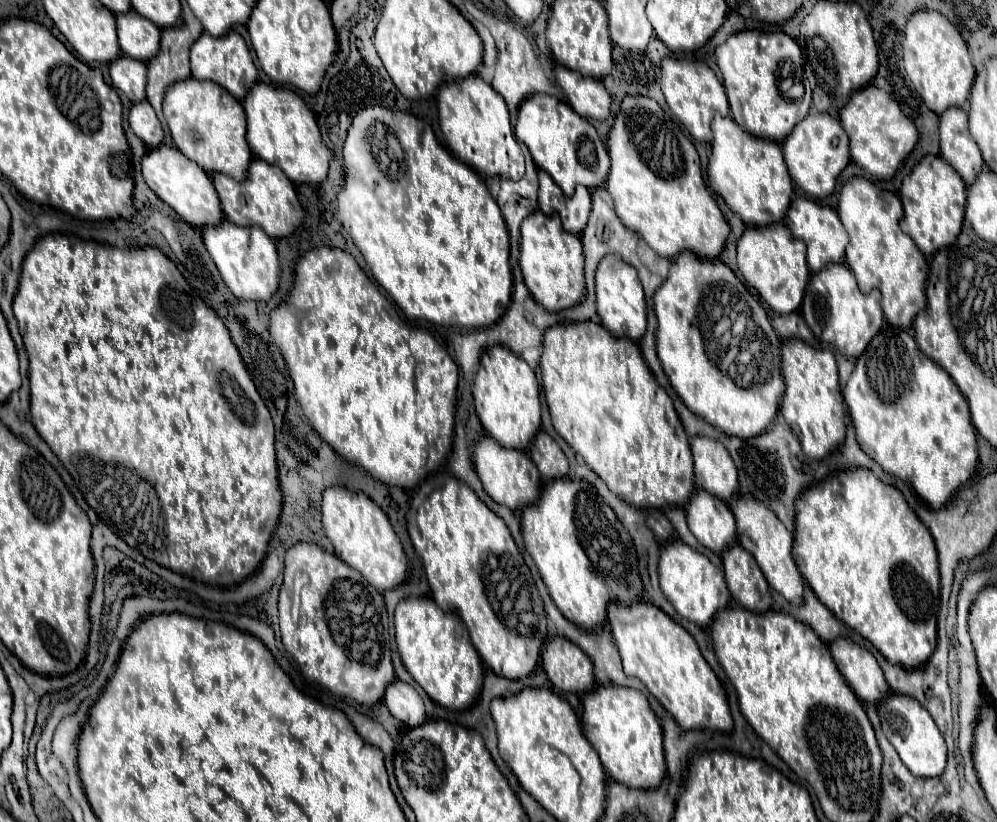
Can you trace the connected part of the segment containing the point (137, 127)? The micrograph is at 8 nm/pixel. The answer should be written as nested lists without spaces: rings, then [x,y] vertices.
[[[142,100],[138,104],[132,104],[130,116],[128,116],[130,128],[134,130],[136,136],[140,136],[150,148],[156,148],[162,144],[162,128],[160,128],[160,120],[154,114],[154,108],[150,106],[150,102]]]

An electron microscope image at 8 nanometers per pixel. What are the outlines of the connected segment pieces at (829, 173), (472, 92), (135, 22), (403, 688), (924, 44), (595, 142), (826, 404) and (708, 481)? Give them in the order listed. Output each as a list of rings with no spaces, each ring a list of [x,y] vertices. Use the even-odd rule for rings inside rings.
[[[826,112],[808,114],[798,126],[794,126],[790,138],[784,144],[784,160],[796,186],[800,186],[812,198],[826,198],[834,192],[840,172],[850,162],[848,138],[836,118]]]
[[[472,74],[452,82],[444,82],[438,88],[438,116],[446,144],[460,162],[466,162],[472,170],[486,176],[524,176],[524,154],[514,136],[510,114],[504,98],[480,76]]]
[[[130,10],[130,14],[116,14],[116,26],[124,56],[146,62],[158,52],[162,30],[154,22],[142,18],[138,12]]]
[[[398,678],[386,688],[384,704],[388,706],[390,714],[396,720],[400,720],[408,726],[420,726],[426,718],[424,702],[422,702],[420,694],[410,684],[406,684]]]
[[[918,10],[908,16],[902,52],[906,74],[930,110],[942,114],[942,110],[946,110],[948,106],[964,106],[970,96],[970,86],[974,82],[976,72],[966,42],[940,12]]]
[[[534,94],[522,102],[516,120],[516,136],[528,146],[536,166],[546,170],[566,196],[572,196],[578,184],[588,190],[602,186],[608,176],[610,156],[596,128],[586,118],[574,114],[566,102],[554,96]]]
[[[792,338],[782,346],[782,374],[786,392],[782,398],[782,416],[800,438],[806,456],[822,460],[840,448],[846,434],[846,406],[838,384],[838,368],[830,350],[816,350],[804,340]]]
[[[694,436],[690,440],[694,458],[694,484],[728,502],[738,492],[738,472],[722,442]]]

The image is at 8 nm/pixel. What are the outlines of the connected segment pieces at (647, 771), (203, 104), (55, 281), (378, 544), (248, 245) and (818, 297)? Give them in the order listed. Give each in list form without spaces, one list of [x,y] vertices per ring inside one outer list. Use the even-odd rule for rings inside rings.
[[[604,684],[582,696],[582,732],[600,756],[604,770],[630,788],[658,788],[664,774],[662,728],[646,696],[634,688]]]
[[[196,78],[176,82],[166,90],[164,118],[176,148],[186,158],[210,174],[222,172],[236,180],[246,178],[246,170],[252,160],[252,152],[246,142],[246,116],[240,100],[236,100],[228,90],[222,90],[222,86],[214,82]]]
[[[65,234],[42,236],[30,254],[22,262],[22,274],[18,284],[18,294],[14,298],[14,316],[20,326],[20,334],[30,358],[30,414],[38,434],[52,448],[58,460],[74,478],[78,490],[84,494],[86,502],[94,512],[110,526],[126,544],[134,550],[140,550],[146,558],[158,562],[164,568],[170,568],[178,574],[198,578],[210,586],[236,586],[252,576],[252,570],[264,560],[268,540],[276,528],[278,514],[282,508],[282,496],[278,486],[278,468],[274,452],[274,422],[262,402],[258,390],[250,384],[252,380],[244,376],[242,364],[228,364],[240,358],[236,346],[230,340],[230,334],[224,322],[206,308],[192,286],[180,274],[176,264],[164,256],[156,246],[146,248],[114,248],[94,240],[76,238],[70,240]],[[220,372],[240,374],[238,382],[242,384],[242,394],[236,392],[234,380],[216,376]]]
[[[330,486],[322,492],[322,526],[332,542],[334,554],[350,568],[358,570],[376,590],[390,590],[402,584],[408,572],[408,560],[402,544],[382,508],[364,492],[350,492],[342,486]]]
[[[222,220],[216,226],[208,226],[202,230],[202,238],[206,244],[206,250],[210,252],[214,264],[218,266],[226,286],[232,290],[236,298],[244,300],[268,300],[280,280],[280,262],[278,262],[278,252],[276,244],[266,232],[258,226],[242,228],[236,226],[230,220]]]
[[[830,262],[830,266],[824,266],[810,278],[806,298],[802,302],[802,316],[816,338],[836,346],[846,358],[858,358],[858,354],[862,354],[870,344],[870,338],[874,338],[884,324],[880,298],[878,290],[876,294],[862,294],[854,274],[844,264]]]

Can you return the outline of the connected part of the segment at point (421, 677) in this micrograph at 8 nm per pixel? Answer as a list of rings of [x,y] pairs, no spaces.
[[[410,596],[396,606],[396,644],[410,676],[448,710],[468,708],[482,688],[484,664],[474,650],[460,616],[446,614],[430,596]]]

